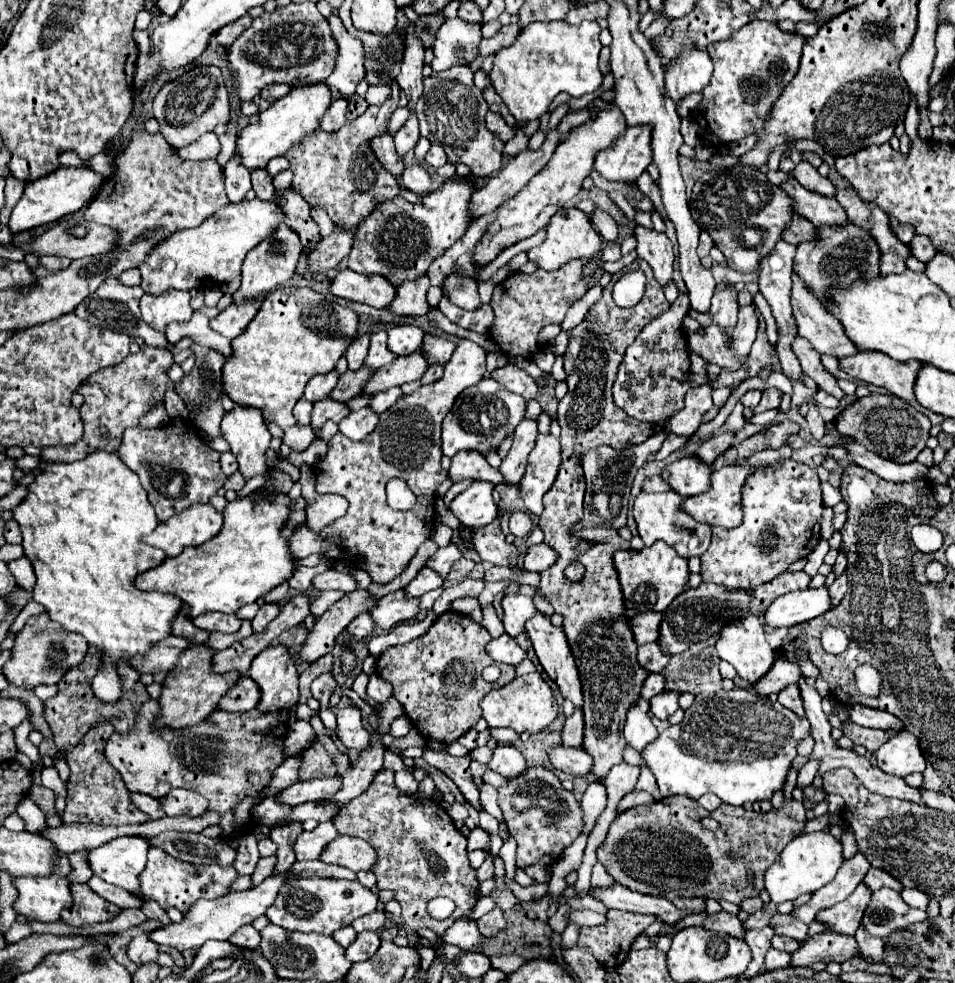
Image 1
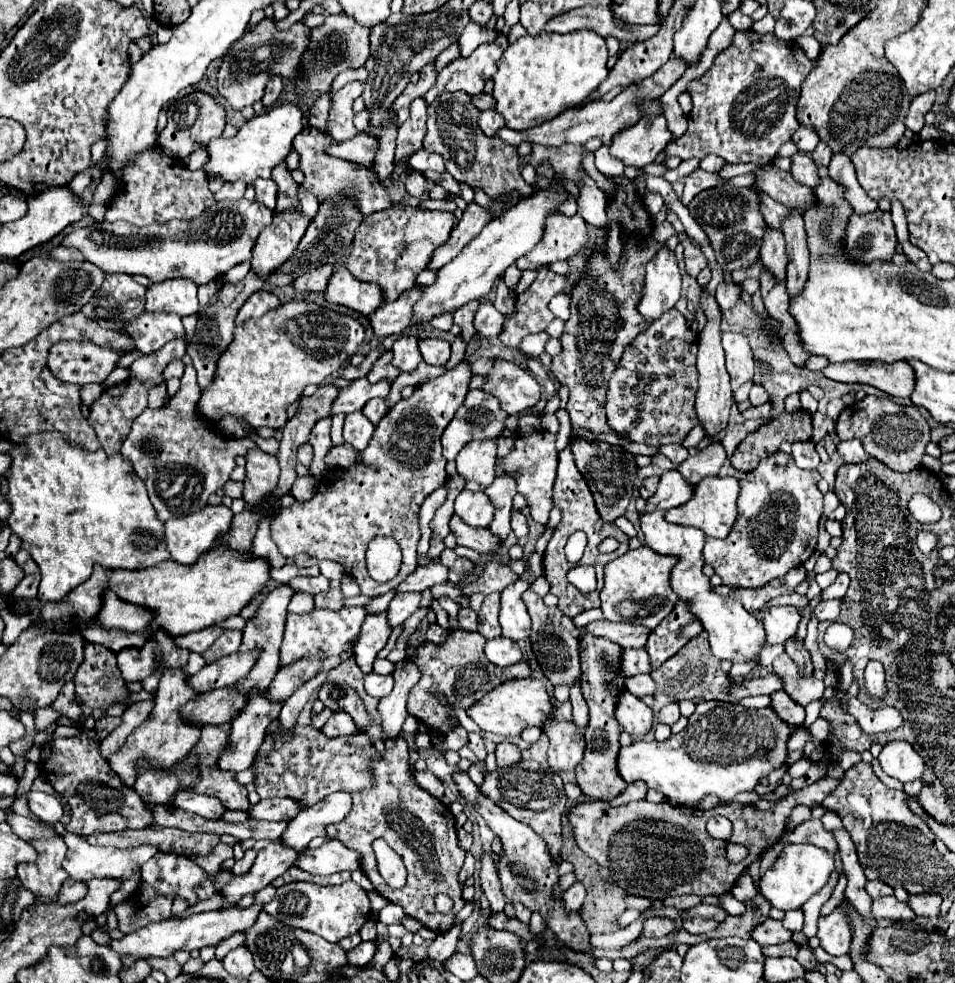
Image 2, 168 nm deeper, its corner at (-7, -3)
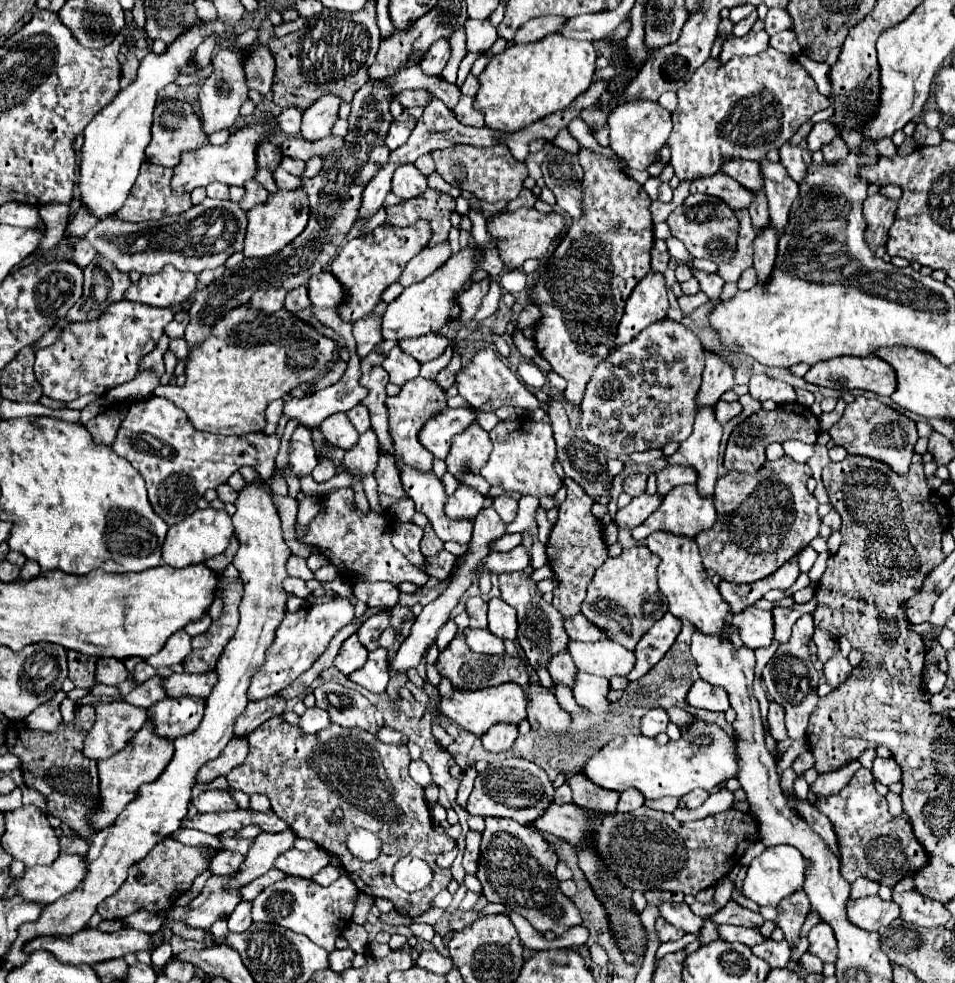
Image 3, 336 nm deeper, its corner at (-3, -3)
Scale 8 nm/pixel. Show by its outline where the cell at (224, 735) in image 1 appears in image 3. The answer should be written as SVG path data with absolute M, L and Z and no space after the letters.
M113 701L97 705L95 727L87 733L83 753L89 759L101 760L124 749L147 719L147 709L135 707L127 701Z

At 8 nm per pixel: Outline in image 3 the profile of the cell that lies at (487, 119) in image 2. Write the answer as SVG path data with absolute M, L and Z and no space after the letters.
M461 97L457 107L453 109L455 117L463 123L463 125L471 125L471 127L485 127L485 119L483 119L483 113L479 113L475 107L473 107L473 97Z

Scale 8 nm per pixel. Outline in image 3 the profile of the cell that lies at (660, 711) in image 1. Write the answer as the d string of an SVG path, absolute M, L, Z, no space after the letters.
M655 707L655 709L649 709L643 719L641 719L641 733L645 737L655 737L657 733L663 733L669 725L669 715L665 709L661 707Z

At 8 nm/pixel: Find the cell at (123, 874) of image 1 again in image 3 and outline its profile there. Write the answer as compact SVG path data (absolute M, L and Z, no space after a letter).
M71 853L59 855L55 863L49 867L33 867L31 871L25 871L25 875L19 881L19 895L27 901L49 905L61 895L67 895L75 887L79 887L79 883L83 883L87 875L89 875L89 869L87 869L87 859L83 855L71 855Z

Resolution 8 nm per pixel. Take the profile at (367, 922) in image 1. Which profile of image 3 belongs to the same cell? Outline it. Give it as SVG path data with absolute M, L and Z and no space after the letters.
M349 923L347 931L343 931L343 937L349 941L349 947L357 953L363 953L367 947L367 931L363 925L357 923Z

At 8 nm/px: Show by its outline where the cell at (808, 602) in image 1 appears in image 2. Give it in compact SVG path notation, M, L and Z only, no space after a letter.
M789 605L771 607L763 615L763 627L765 627L769 645L785 643L789 637L797 633L797 625L799 625L799 613L795 607L789 607Z

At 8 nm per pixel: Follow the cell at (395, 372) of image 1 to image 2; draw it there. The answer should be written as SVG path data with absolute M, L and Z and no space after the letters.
M366 377L353 381L349 387L343 387L339 395L335 397L335 403L331 405L331 415L337 413L355 413L361 411L363 405L373 398L385 398L389 394L392 383L383 379L375 384Z

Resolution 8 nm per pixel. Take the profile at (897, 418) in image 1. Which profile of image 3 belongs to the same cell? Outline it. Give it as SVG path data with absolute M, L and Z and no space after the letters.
M857 397L853 403L849 403L843 417L829 429L829 435L835 441L835 445L845 447L851 455L865 455L871 459L879 459L899 475L905 475L909 471L911 457L915 453L913 447L919 439L917 423L913 419L879 403L877 399L867 397Z

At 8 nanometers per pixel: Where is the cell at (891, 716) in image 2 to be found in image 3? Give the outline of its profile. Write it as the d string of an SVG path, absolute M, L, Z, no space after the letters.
M837 653L837 655L831 657L831 659L825 663L825 667L823 667L827 685L831 685L831 687L835 689L835 685L841 685L841 683L847 679L847 675L851 675L851 669L853 669L853 667L849 665L849 661L847 661L841 653Z

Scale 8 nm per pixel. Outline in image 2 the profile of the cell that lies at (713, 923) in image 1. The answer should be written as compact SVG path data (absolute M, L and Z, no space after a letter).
M687 919L683 921L683 929L693 933L693 935L701 935L701 933L707 933L707 931L713 931L719 923L715 923L713 919Z

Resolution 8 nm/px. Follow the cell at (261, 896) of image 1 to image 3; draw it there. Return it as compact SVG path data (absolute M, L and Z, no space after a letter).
M121 927L119 931L113 933L103 933L99 929L83 929L71 937L39 937L33 939L31 943L25 945L25 951L37 951L37 949L45 949L51 951L59 961L63 963L101 963L101 961L109 961L109 959L119 959L127 953L139 953L139 951L153 951L155 949L155 935L147 933L147 931L139 931L139 929L131 929L131 927Z

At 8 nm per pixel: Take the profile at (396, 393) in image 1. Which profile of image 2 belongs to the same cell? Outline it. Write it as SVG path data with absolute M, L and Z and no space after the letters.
M371 399L371 401L367 401L365 407L363 407L363 415L365 415L373 425L377 425L377 423L383 419L385 413L387 413L385 399Z

